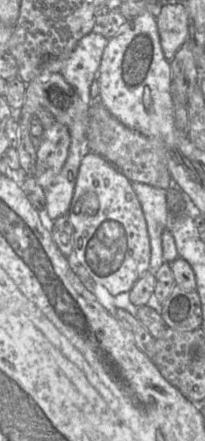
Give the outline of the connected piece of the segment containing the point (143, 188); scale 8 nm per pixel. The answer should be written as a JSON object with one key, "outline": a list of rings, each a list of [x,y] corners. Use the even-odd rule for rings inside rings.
{"outline":[[[131,181],[131,187],[141,205],[150,242],[148,271],[155,275],[163,264],[162,233],[168,225],[166,190]]]}

